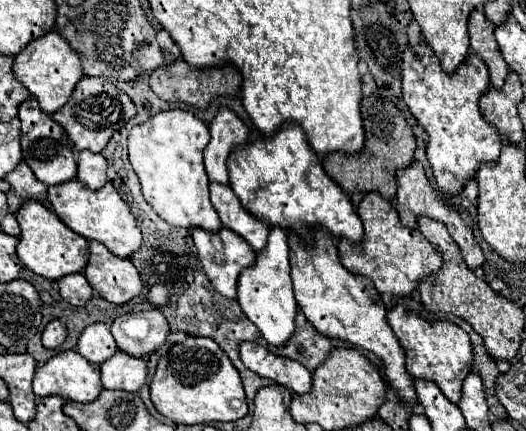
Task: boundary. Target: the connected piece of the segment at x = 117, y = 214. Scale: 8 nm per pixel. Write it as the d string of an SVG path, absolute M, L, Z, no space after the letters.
M78 179L60 183L60 185L50 185L48 187L48 199L52 203L52 209L60 219L78 235L86 239L100 241L112 251L114 255L120 257L130 257L138 247L140 247L140 229L136 225L136 219L132 217L128 205L122 201L118 195L116 187L112 183L106 183L102 189L92 191L84 187Z

